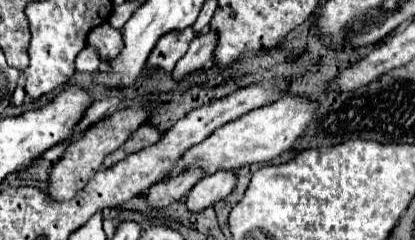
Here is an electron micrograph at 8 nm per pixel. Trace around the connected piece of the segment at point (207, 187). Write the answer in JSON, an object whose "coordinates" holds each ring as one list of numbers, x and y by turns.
{"coordinates":[[214,172,202,178,186,196,186,208,190,212,202,212,214,202,224,200,236,186,234,172]]}

